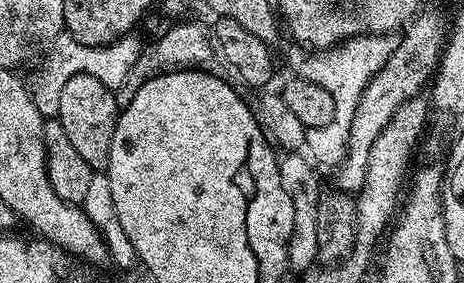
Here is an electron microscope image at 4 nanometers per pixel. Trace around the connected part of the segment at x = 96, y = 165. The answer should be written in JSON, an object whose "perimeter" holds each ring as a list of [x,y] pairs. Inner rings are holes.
{"perimeter":[[[79,74],[72,76],[59,97],[59,108],[56,118],[63,124],[63,132],[67,132],[67,140],[75,147],[75,152],[87,160],[87,164],[95,172],[101,172],[109,165],[109,149],[111,136],[117,127],[117,115],[114,91],[101,84],[93,75]]]}

